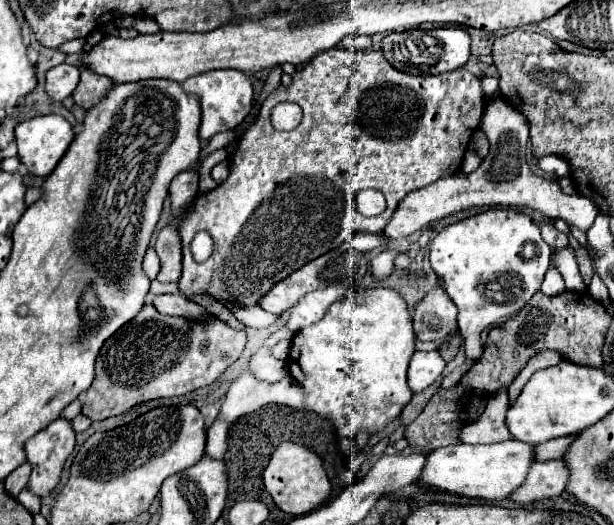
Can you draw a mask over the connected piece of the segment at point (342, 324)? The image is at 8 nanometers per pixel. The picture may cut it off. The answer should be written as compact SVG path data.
M378 287L364 293L346 293L342 299L330 305L318 323L308 325L296 333L288 355L288 371L304 389L306 409L314 411L322 419L328 419L340 437L356 439L360 429L366 429L372 437L396 417L400 417L414 395L406 385L408 363L414 353L414 339L416 335L412 329L412 317L404 299L396 291Z

